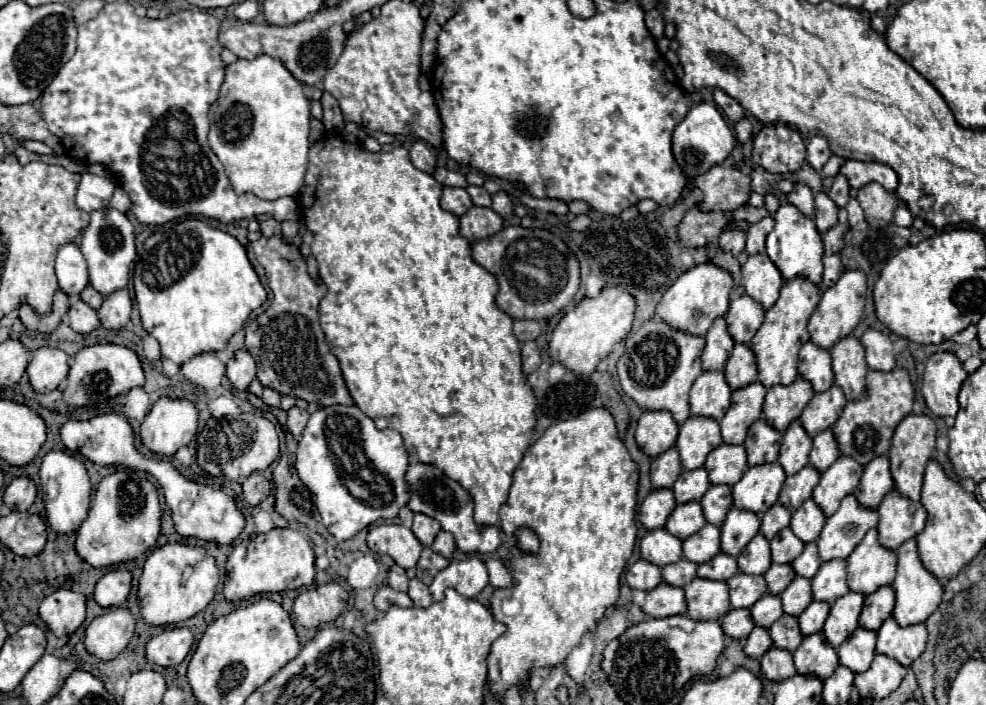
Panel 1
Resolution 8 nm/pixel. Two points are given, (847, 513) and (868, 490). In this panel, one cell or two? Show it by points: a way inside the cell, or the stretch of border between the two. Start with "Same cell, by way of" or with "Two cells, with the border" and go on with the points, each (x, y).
Two cells, with the border (853, 494), (855, 496), (855, 499), (857, 499), (857, 501), (859, 502), (859, 505), (861, 505), (861, 507), (877, 510)

